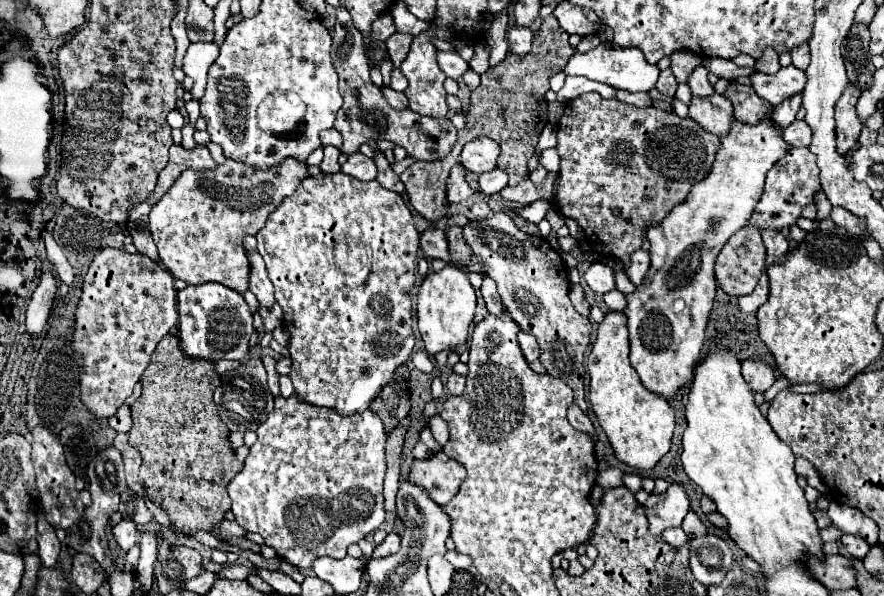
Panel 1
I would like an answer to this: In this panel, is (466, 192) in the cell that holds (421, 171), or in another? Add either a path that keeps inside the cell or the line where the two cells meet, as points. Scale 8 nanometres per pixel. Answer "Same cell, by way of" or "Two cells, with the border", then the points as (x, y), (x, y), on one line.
Two cells, with the border (450, 205), (450, 203), (448, 203), (448, 200), (446, 199), (446, 181), (449, 177), (449, 172), (451, 171), (451, 168), (458, 163)

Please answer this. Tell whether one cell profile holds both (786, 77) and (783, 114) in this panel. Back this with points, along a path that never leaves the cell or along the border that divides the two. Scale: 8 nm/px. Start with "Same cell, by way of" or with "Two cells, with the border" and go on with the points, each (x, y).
Two cells, with the border (773, 108), (779, 106), (781, 102), (787, 101), (789, 98), (791, 98), (791, 96), (794, 96), (798, 93), (802, 93)

